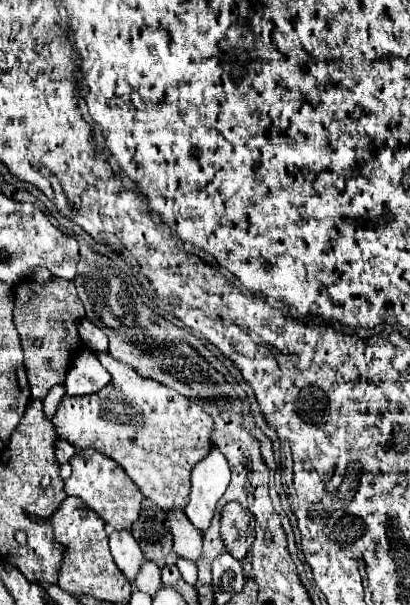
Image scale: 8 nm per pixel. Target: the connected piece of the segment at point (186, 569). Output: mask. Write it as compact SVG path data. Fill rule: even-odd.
M179 559L177 561L177 569L181 571L181 577L189 583L189 585L195 585L197 583L197 567L193 561L189 559Z

